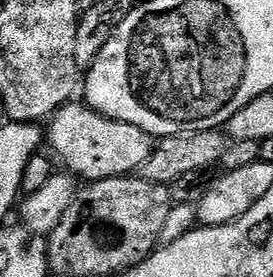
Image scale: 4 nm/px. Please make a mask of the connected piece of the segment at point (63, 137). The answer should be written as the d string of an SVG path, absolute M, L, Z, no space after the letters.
M75 103L64 104L49 120L49 144L51 140L52 148L50 151L63 159L63 164L67 167L64 169L76 177L84 176L84 181L87 182L138 173L151 156L151 135L132 124L111 120L86 103Z

